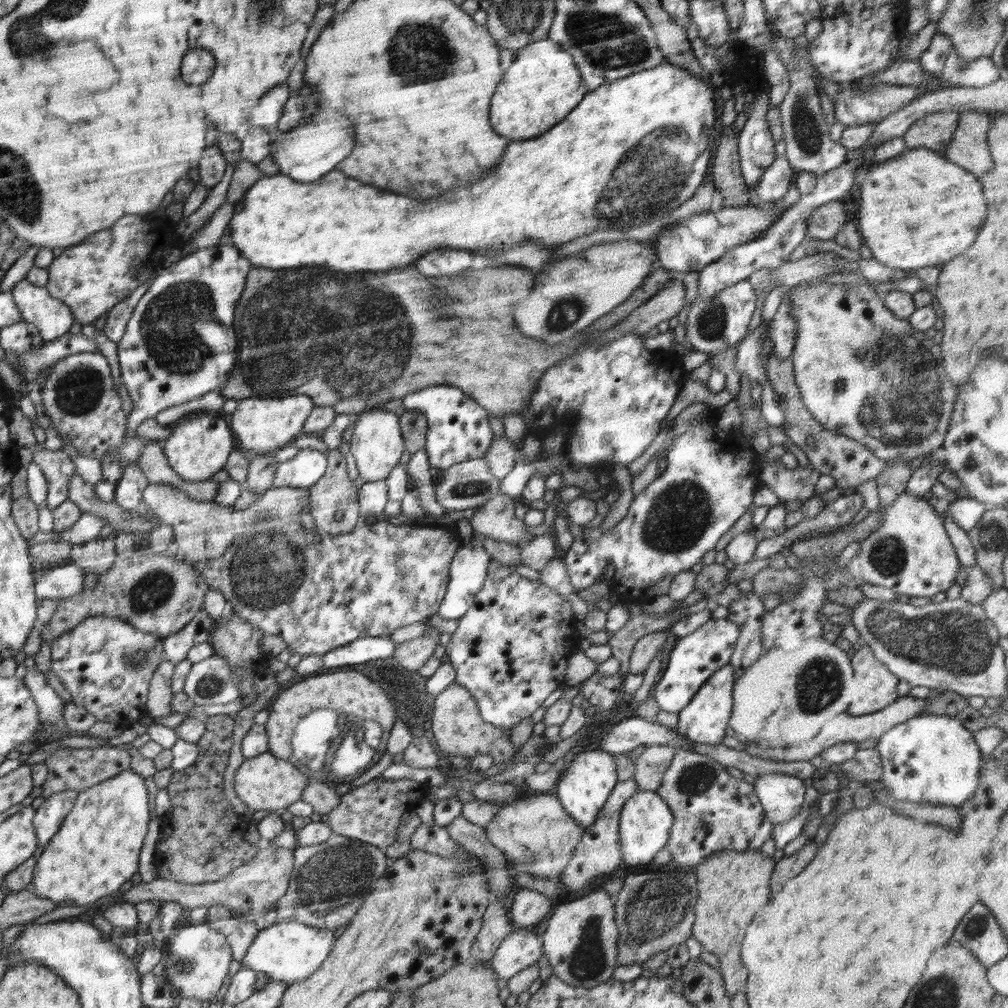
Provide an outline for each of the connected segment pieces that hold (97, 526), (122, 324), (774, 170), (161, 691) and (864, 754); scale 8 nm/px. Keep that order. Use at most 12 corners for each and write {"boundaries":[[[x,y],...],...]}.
{"boundaries":[[[82,513],[65,531],[38,530],[28,547],[46,541],[79,545],[99,538],[107,520]],[[156,273],[107,313],[103,332],[117,343]],[[775,158],[750,194],[776,201],[788,192],[792,167]],[[172,662],[160,665],[147,710],[152,719],[173,714]],[[876,748],[858,749],[836,769],[853,783],[876,782],[883,775]]]}

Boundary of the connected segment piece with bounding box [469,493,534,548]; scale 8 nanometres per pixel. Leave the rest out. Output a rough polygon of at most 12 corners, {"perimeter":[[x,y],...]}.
{"perimeter":[[501,493],[469,521],[478,535],[516,543],[534,538]]}

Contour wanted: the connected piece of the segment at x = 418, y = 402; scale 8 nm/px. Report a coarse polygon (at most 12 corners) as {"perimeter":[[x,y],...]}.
{"perimeter":[[428,386],[401,406],[421,412],[432,469],[484,459],[490,413],[458,387]]}

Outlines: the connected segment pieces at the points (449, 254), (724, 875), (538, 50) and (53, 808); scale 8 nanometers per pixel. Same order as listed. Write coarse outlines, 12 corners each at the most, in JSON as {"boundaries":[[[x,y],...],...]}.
{"boundaries":[[[431,250],[416,260],[426,276],[452,276],[471,269],[465,250]],[[721,850],[695,868],[692,937],[719,956],[731,999],[747,927],[776,861]],[[548,38],[514,52],[490,106],[512,140],[544,134],[588,93]],[[79,790],[44,799],[35,816],[40,846],[54,838]]]}

